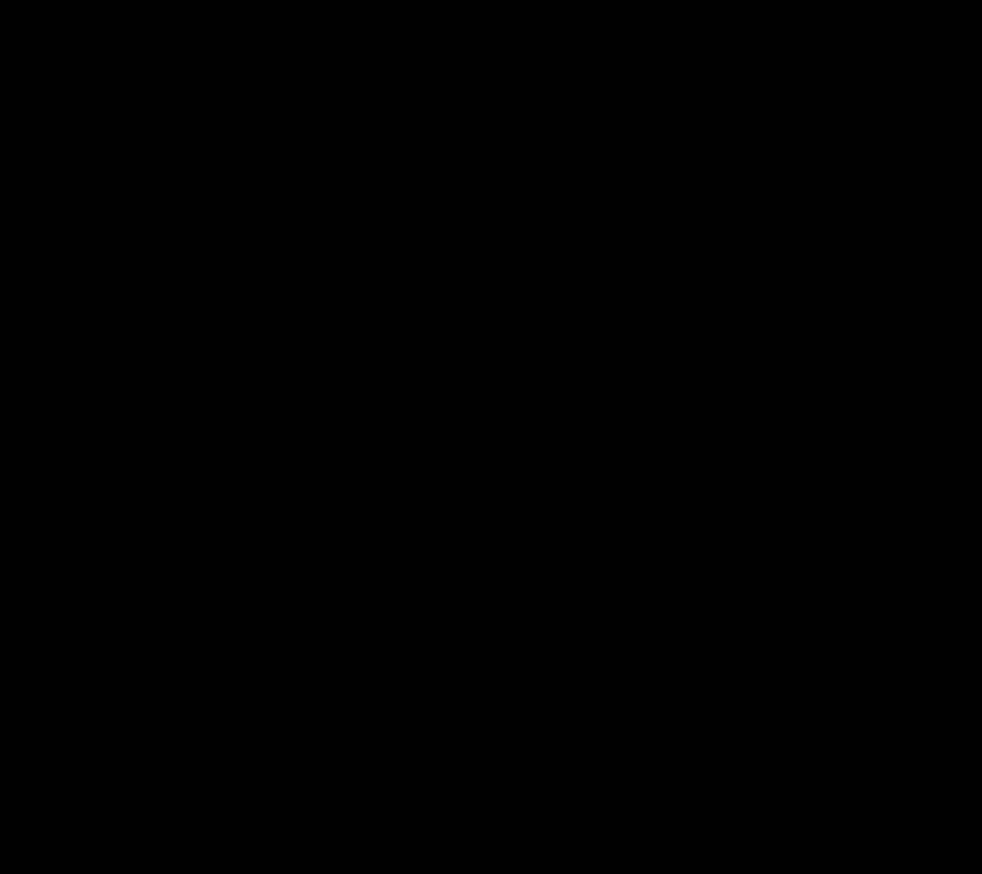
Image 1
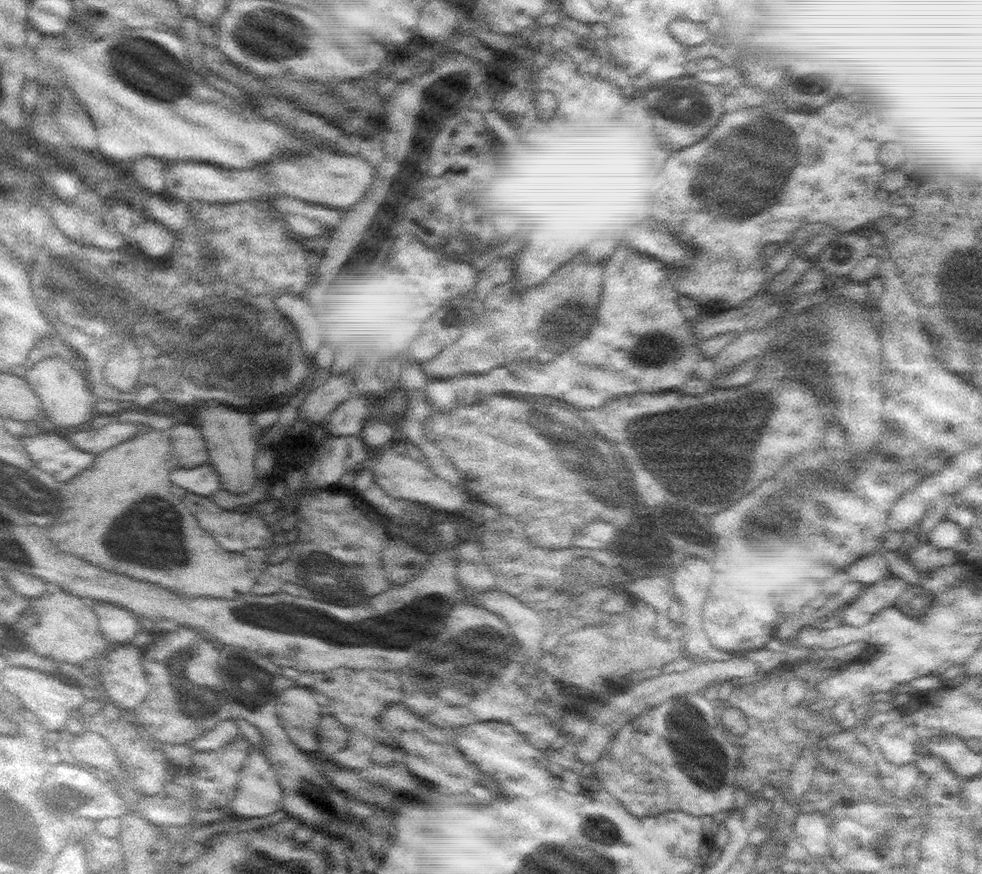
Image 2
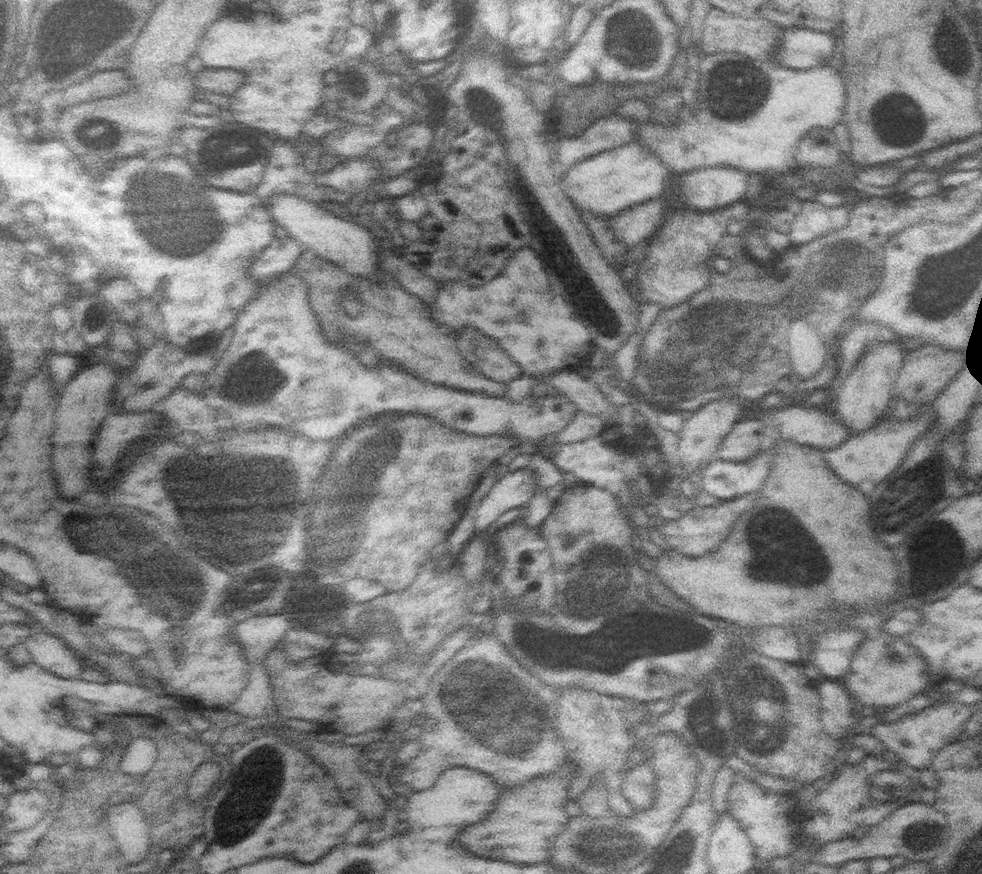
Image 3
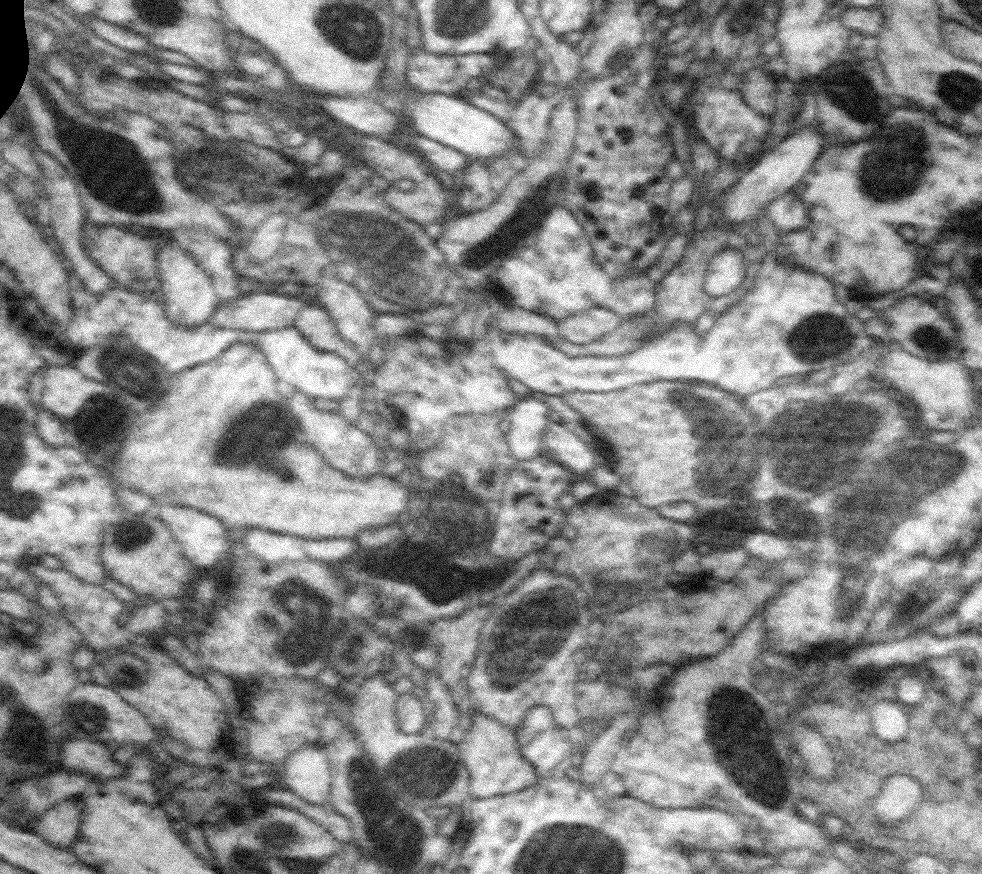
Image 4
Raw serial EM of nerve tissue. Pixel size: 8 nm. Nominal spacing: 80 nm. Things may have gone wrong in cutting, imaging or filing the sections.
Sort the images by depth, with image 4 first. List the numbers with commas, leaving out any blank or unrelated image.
4, 3, 2

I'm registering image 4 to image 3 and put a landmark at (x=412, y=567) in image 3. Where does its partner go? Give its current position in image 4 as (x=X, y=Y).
(x=641, y=493)

